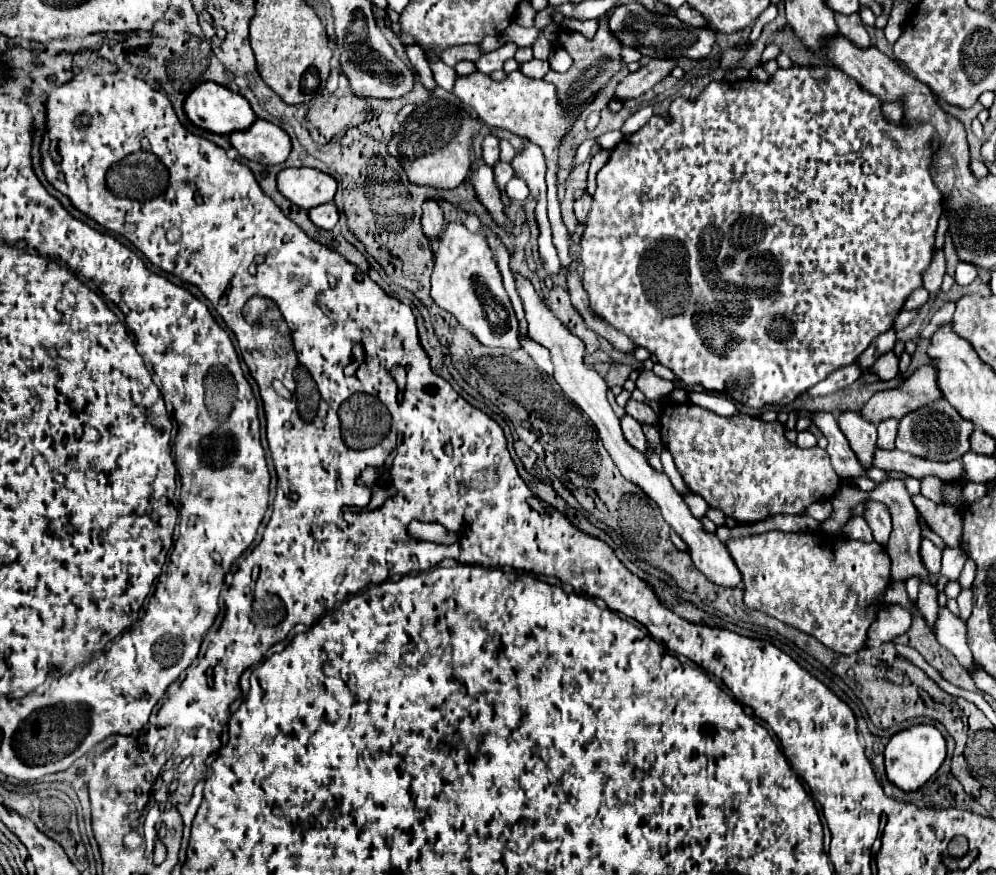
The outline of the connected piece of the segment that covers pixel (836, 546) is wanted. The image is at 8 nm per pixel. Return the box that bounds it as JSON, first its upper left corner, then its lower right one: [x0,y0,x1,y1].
[727,530,891,654]

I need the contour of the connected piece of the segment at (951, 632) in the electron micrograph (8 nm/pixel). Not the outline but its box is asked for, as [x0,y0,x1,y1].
[933,606,975,670]

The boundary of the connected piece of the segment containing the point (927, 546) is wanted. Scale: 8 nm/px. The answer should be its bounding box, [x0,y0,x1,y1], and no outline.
[921,538,941,574]

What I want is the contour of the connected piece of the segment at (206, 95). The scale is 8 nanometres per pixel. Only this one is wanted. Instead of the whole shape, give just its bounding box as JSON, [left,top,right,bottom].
[185,82,257,134]

